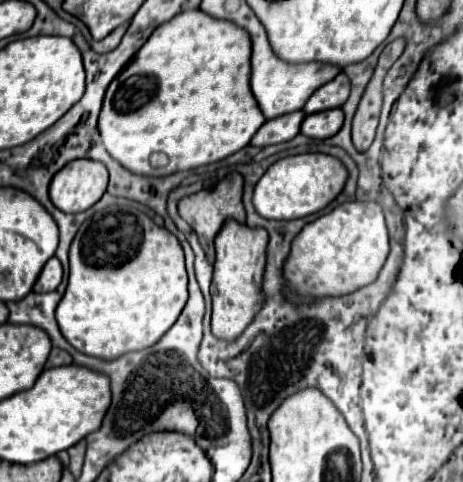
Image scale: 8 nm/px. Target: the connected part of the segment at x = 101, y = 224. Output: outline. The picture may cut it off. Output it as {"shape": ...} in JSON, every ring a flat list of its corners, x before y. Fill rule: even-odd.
{"shape":[[111,206,107,210,97,212,93,218,85,220,77,232,77,236,73,238,71,250,69,250,69,284,67,290,57,306,57,324,61,334,67,338,67,342,77,348,79,352,87,354,87,356,95,356,95,358,103,358,103,360,113,360,119,358,121,354,127,352,135,352,135,350,143,350,153,346,155,342,161,340,161,336,175,324,175,320,179,318,185,302,187,302,187,272,185,272,185,256,183,256,183,248,177,240,177,236,173,236,169,230,165,230,163,226,157,226,145,212,133,208,133,206]]}

